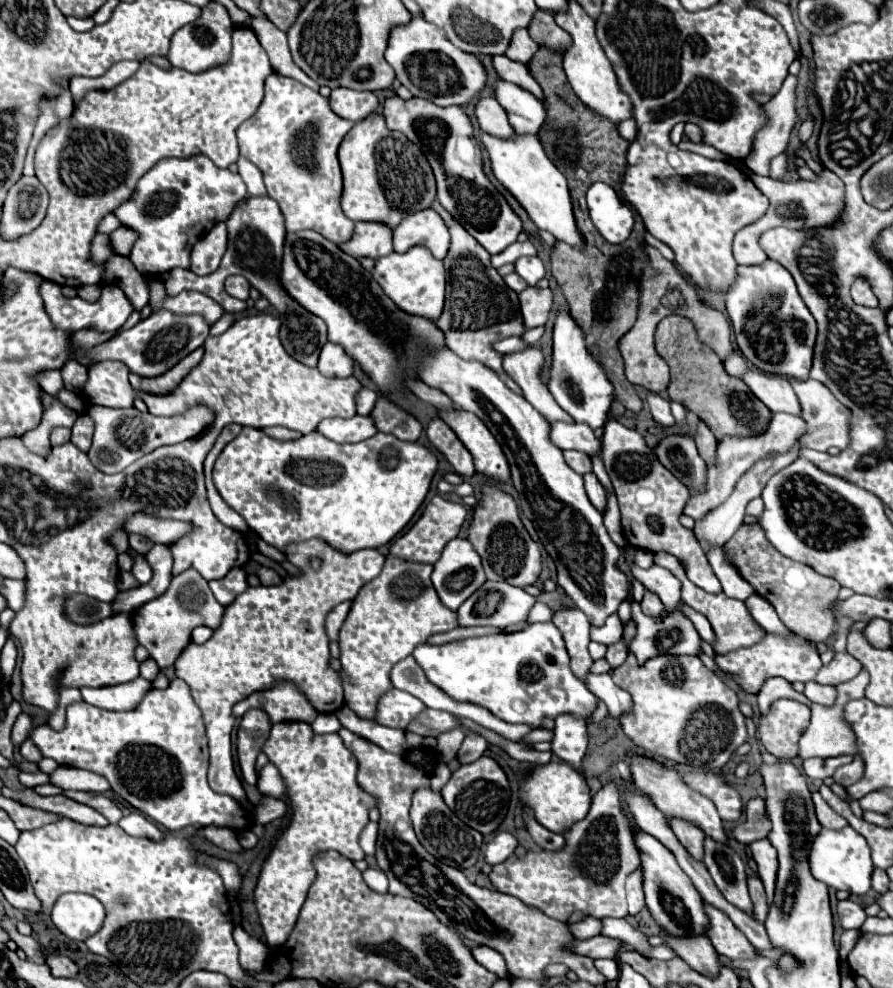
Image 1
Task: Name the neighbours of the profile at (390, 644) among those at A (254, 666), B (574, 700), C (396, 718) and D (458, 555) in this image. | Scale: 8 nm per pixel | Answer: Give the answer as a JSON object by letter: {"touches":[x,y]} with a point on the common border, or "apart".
{"A":{"touches":[370,579]},"B":{"touches":[417,645]},"C":{"touches":[378,703]},"D":{"touches":[437,592]}}

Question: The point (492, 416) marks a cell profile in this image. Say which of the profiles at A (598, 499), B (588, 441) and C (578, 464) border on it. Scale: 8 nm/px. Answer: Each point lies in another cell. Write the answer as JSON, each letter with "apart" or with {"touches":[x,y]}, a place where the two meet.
{"A":{"touches":[588,497]},"B":{"touches":[553,440]},"C":{"touches":[569,465]}}

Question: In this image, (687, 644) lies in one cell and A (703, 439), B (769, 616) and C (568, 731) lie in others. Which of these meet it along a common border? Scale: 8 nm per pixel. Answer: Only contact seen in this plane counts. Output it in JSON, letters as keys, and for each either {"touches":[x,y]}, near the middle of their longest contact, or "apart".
{"A":"apart","B":"apart","C":"apart"}

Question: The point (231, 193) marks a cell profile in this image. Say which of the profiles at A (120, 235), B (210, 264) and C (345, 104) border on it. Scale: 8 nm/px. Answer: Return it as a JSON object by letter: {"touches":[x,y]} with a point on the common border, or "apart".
{"A":{"touches":[135,240]},"B":{"touches":[200,238]},"C":"apart"}

